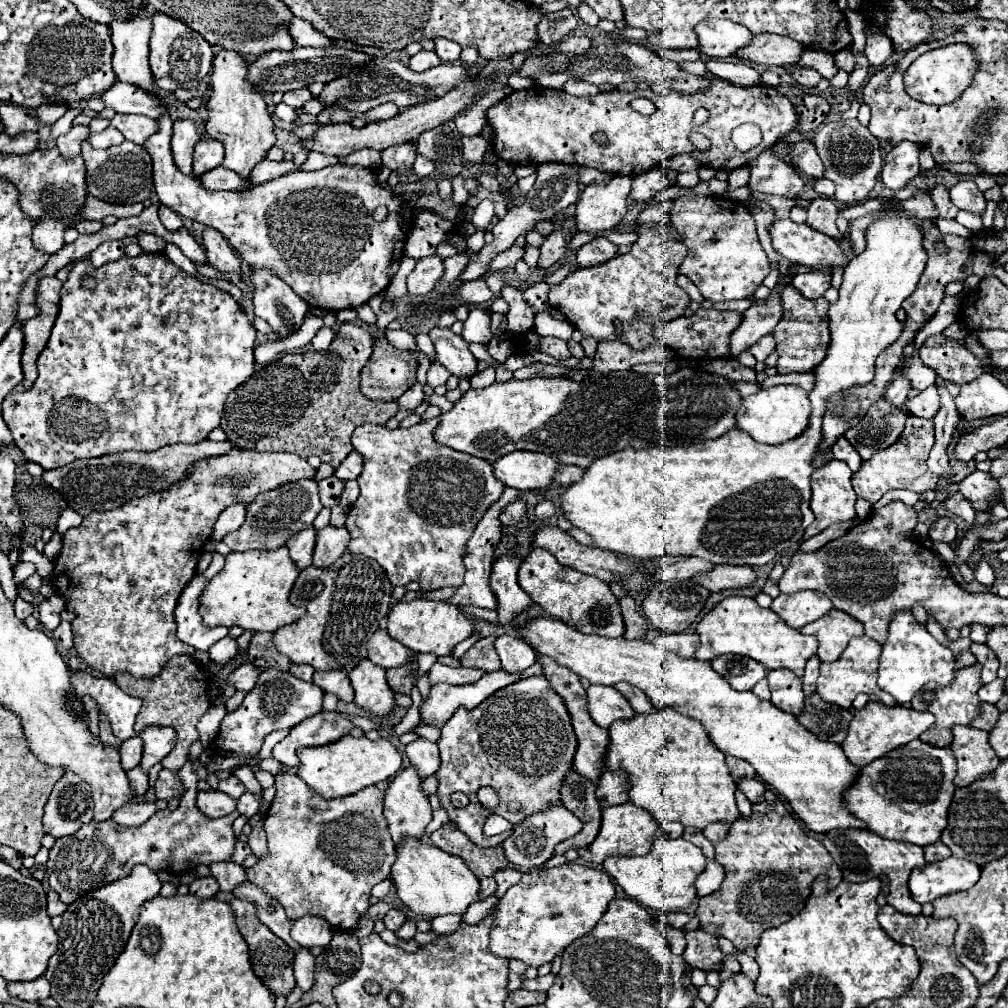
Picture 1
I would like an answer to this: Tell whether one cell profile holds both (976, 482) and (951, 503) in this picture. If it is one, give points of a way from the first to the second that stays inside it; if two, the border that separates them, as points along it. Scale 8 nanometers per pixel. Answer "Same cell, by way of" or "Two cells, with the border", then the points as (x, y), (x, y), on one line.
Two cells, with the border (959, 491), (969, 503), (972, 503), (977, 513)

